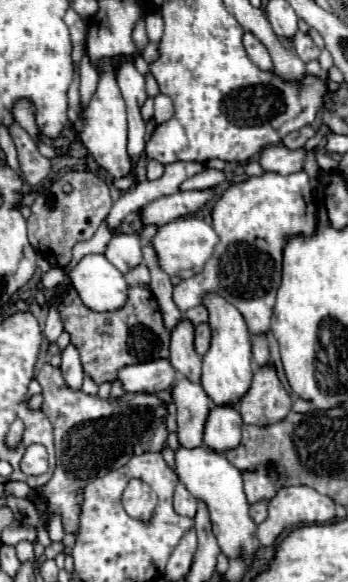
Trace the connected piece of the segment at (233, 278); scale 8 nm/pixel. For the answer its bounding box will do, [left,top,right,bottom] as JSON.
[172,171,316,335]

